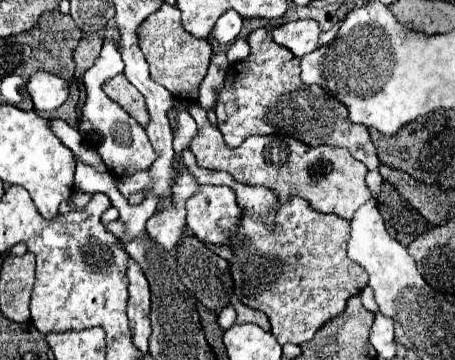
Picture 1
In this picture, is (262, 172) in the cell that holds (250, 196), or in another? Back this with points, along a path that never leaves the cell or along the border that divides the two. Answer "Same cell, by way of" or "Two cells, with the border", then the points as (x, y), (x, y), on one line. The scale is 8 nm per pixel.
Two cells, with the border (203, 169), (229, 173), (235, 181), (243, 183), (243, 185), (268, 187), (277, 194), (280, 202), (286, 202), (292, 196), (302, 197), (309, 202)

